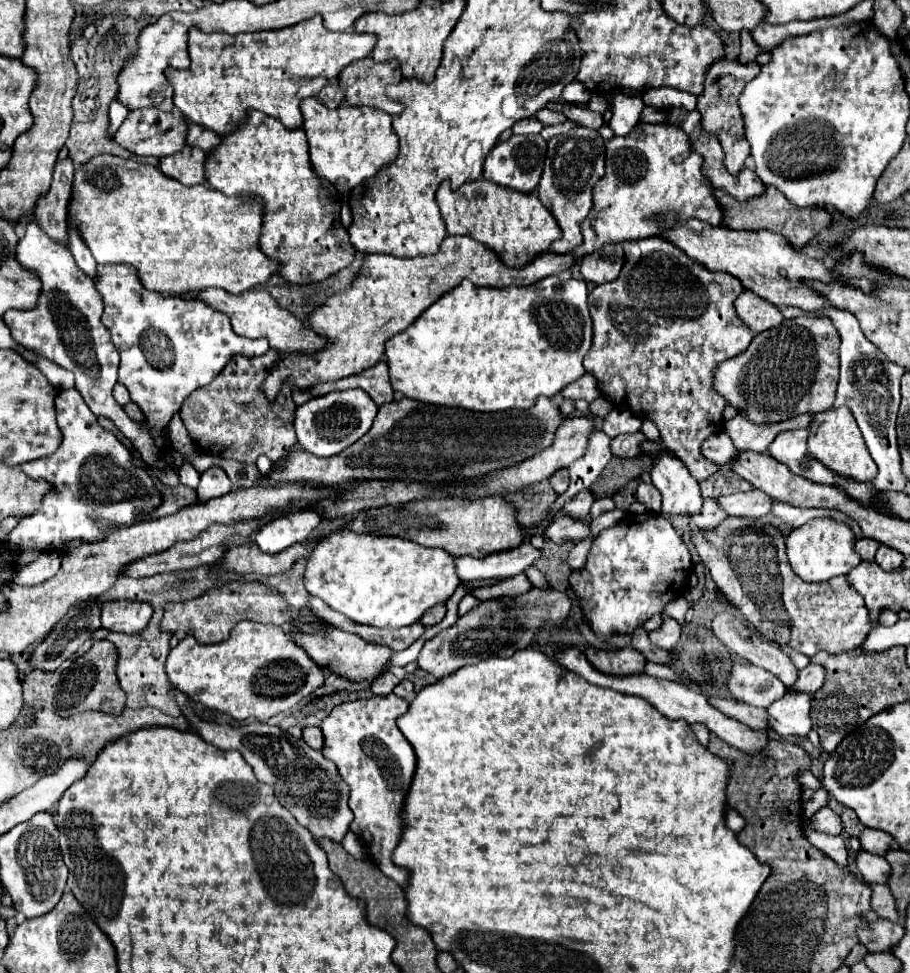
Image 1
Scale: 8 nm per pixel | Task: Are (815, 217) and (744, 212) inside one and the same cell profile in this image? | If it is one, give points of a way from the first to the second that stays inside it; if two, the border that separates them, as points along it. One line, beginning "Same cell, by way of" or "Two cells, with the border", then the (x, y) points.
Same cell, by way of (808, 220)

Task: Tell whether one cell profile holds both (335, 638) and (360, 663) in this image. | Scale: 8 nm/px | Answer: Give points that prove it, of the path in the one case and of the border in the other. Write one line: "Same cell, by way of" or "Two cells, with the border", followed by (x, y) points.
Same cell, by way of (349, 647)

